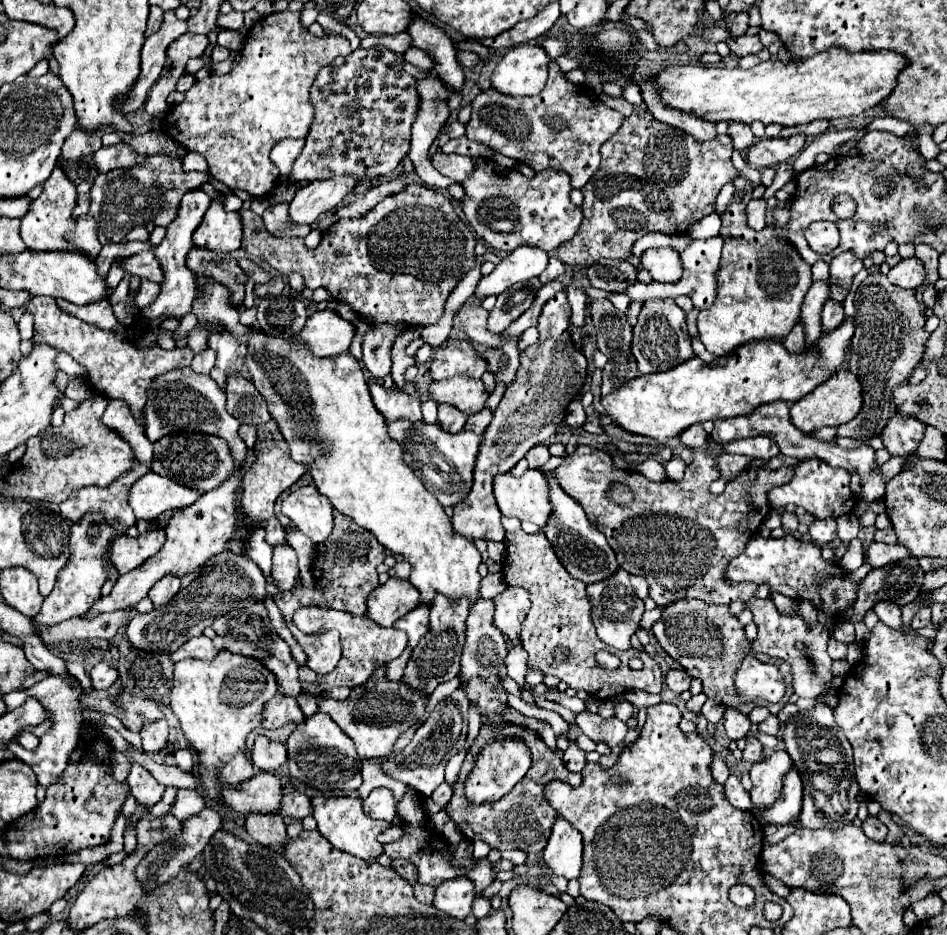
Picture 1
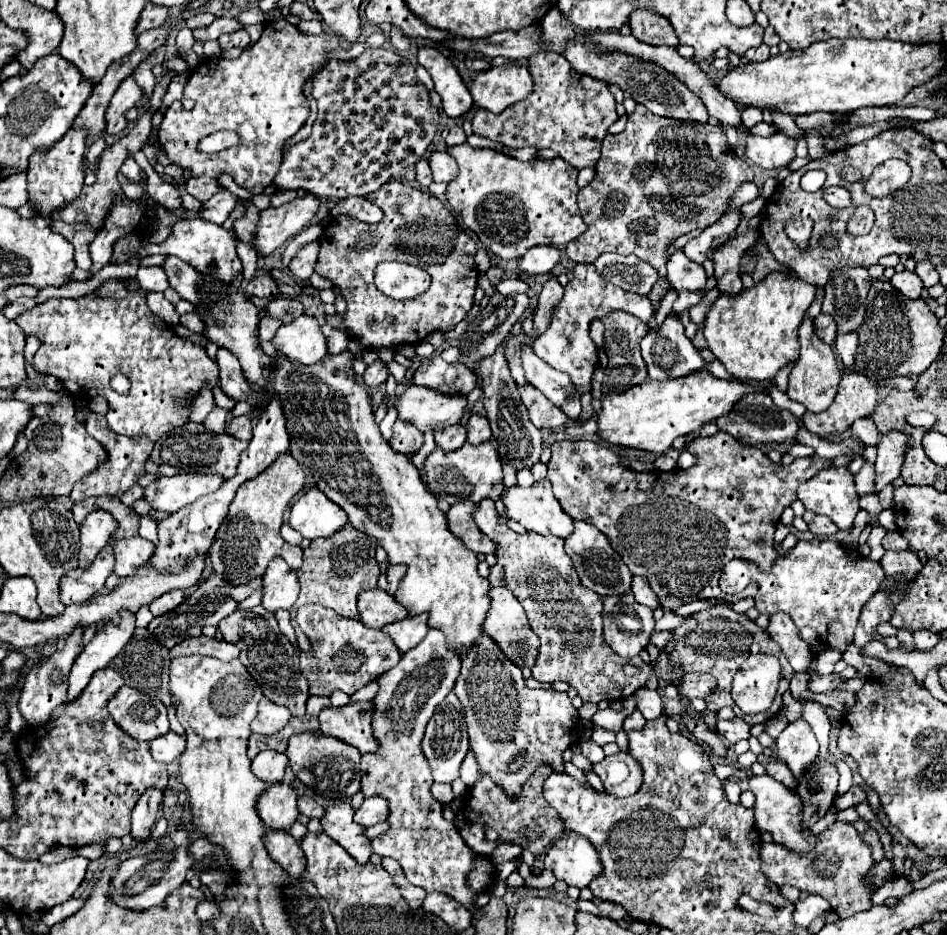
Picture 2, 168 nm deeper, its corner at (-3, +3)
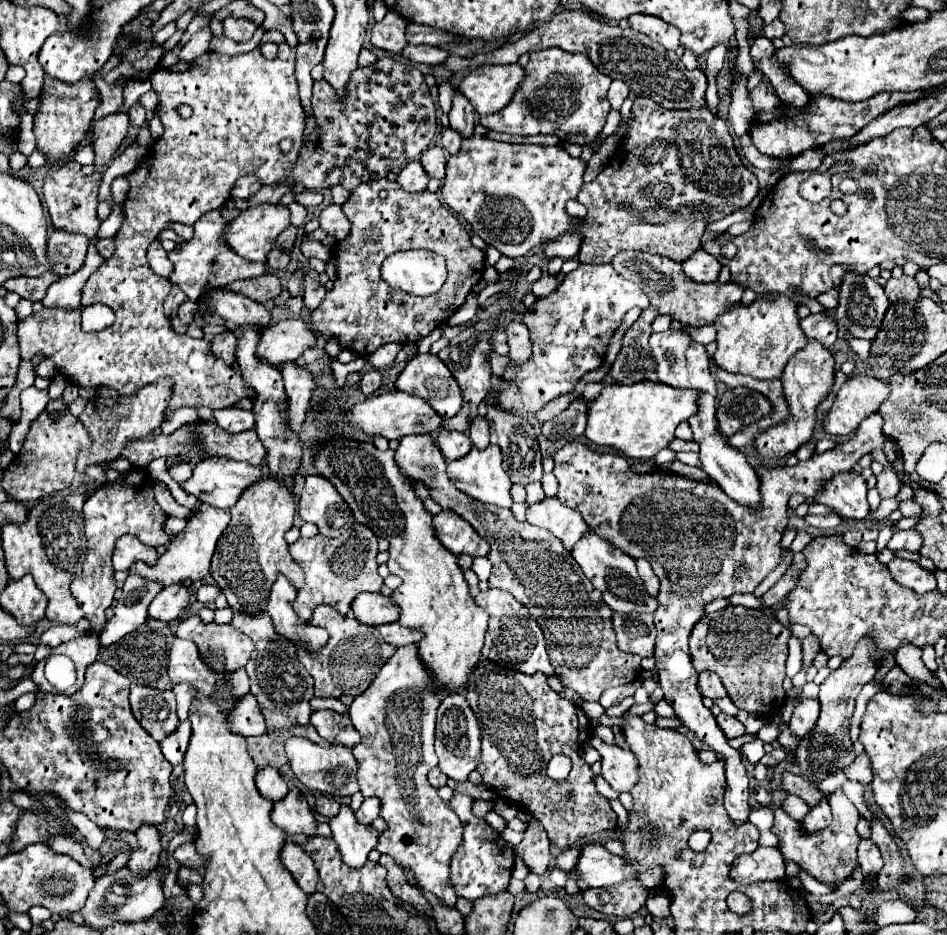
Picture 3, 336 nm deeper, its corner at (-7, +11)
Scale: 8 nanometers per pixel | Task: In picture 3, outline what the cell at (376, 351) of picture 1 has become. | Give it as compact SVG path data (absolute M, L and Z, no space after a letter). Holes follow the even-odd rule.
M371 369L369 373L363 375L363 379L361 379L361 391L365 393L365 397L371 397L371 395L375 395L379 391L381 379L383 377L381 377L381 373L377 369Z

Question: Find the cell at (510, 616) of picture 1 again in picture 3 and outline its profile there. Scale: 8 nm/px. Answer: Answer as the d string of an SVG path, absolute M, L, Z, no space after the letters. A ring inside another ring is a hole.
M487 589L485 593L479 593L475 597L475 603L489 613L489 629L485 635L485 645L481 649L483 659L493 661L501 667L511 667L525 675L533 675L537 671L547 676L553 675L553 667L545 651L543 633L535 619L527 613L527 607L523 607L515 597L511 597L511 593L503 589Z

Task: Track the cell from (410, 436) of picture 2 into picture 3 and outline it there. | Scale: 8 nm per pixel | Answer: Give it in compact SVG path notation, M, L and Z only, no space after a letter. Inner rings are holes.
M407 435L401 439L395 451L395 463L403 469L413 485L419 481L429 489L429 497L439 503L441 511L453 511L463 517L471 527L489 543L487 559L493 569L489 575L489 587L499 587L517 597L531 617L539 623L551 665L559 681L575 689L585 701L599 701L601 693L609 687L631 683L641 673L641 657L623 653L615 641L615 629L611 623L611 609L603 605L599 591L587 581L581 567L573 561L571 553L565 551L561 541L549 531L519 523L511 509L497 505L483 505L471 501L465 493L459 493L447 477L447 463L429 435Z

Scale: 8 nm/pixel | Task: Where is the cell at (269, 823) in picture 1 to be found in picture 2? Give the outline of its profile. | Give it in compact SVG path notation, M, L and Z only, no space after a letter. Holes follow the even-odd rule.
M267 829L263 843L273 861L277 861L291 877L301 877L305 871L305 853L287 831Z

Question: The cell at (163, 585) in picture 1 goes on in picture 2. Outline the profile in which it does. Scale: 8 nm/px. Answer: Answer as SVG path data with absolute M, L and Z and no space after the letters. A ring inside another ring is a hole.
M175 589L175 591L171 591L171 593L165 593L163 597L157 597L157 599L149 605L149 609L151 609L153 615L163 615L163 613L175 609L183 599L185 599L185 593L183 593L181 589Z

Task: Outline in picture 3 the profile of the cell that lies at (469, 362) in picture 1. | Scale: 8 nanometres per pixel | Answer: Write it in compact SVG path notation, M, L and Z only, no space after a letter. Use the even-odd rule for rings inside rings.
M419 353L419 355L411 357L407 367L399 373L393 387L397 391L405 391L405 393L411 393L415 397L423 397L431 405L431 409L435 409L435 413L439 413L439 417L443 417L443 419L451 419L453 415L457 415L461 405L463 405L463 397L461 397L461 391L457 387L457 381L449 373L445 363L433 353L425 353L425 355Z

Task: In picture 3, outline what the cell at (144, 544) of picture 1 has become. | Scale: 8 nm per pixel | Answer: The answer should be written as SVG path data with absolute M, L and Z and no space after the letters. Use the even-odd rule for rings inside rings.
M123 535L115 545L113 567L115 571L127 571L135 561L147 561L147 565L155 565L155 557L159 555L153 547L143 545L137 537Z

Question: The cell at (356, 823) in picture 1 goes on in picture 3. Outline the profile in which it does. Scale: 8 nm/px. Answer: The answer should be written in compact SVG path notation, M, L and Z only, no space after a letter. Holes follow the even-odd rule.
M347 805L341 807L339 815L333 817L329 825L333 831L333 839L337 843L337 849L341 853L341 859L349 867L361 867L367 861L369 851L375 849L379 833L375 829L361 825Z

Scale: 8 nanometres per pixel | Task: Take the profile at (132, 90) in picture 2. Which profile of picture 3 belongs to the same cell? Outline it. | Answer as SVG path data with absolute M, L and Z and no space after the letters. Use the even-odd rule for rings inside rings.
M113 113L101 121L95 121L91 129L91 143L95 149L95 167L105 167L115 155L117 147L127 135L129 117L125 113Z

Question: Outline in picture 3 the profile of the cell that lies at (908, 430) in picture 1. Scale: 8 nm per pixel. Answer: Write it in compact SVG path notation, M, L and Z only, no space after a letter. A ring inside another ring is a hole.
M887 467L879 477L877 477L877 489L879 489L879 495L885 499L885 497L895 497L901 489L901 483L897 479L897 475Z

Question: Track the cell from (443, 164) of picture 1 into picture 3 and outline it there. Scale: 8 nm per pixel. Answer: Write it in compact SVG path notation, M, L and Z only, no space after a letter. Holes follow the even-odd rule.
M429 147L427 151L423 151L419 163L423 165L423 169L425 169L425 173L429 177L435 177L435 179L443 179L445 177L447 155L445 155L445 151L441 147Z

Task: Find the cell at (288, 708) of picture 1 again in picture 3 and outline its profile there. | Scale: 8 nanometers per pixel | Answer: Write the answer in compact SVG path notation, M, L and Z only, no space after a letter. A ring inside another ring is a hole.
M251 693L247 697L241 697L235 709L227 717L231 733L239 733L241 737L251 735L263 735L265 733L265 719L259 711L259 705Z

